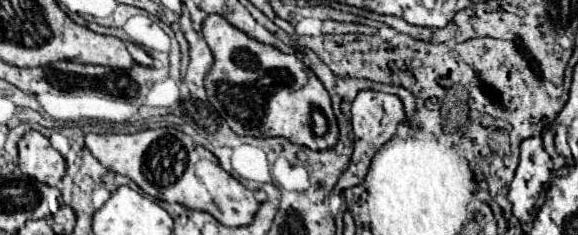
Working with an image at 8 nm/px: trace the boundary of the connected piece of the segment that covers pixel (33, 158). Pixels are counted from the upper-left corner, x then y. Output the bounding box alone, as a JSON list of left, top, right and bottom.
[20,131,66,185]

